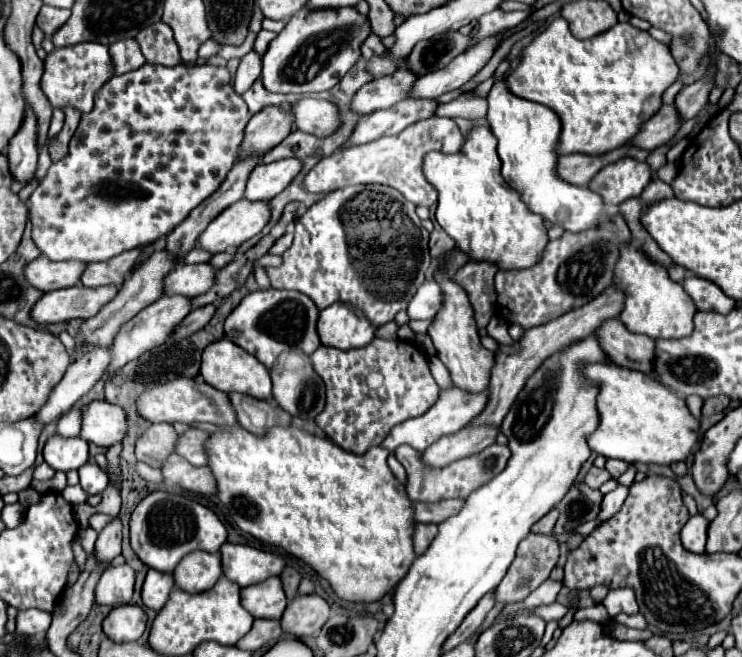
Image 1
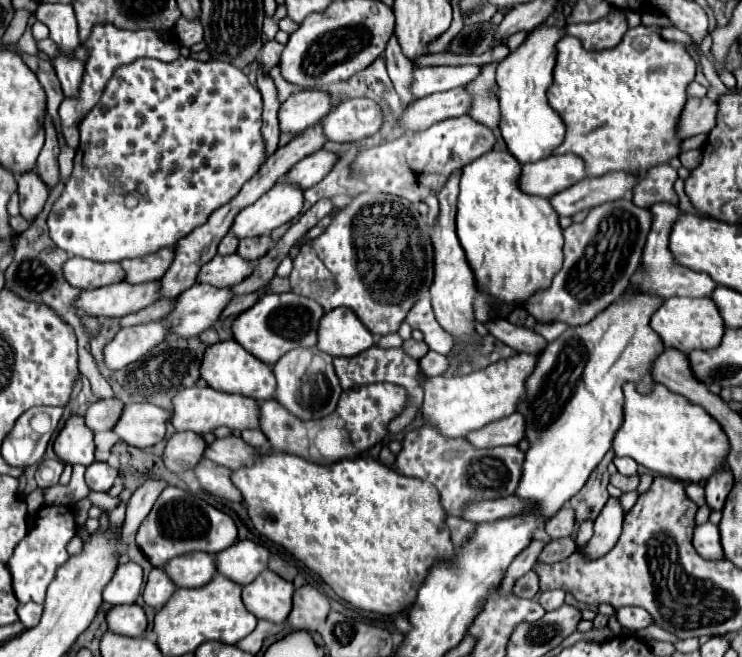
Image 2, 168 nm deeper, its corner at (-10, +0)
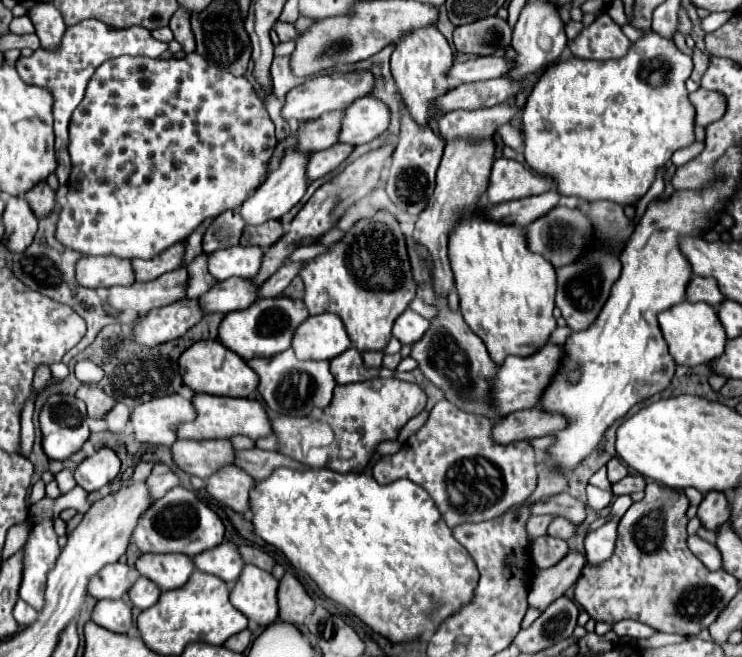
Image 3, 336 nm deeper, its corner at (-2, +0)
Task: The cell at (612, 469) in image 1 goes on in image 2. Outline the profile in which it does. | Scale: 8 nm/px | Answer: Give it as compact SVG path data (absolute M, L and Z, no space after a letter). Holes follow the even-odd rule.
M616 457L614 465L616 465L618 473L622 473L622 475L636 475L636 469L638 469L636 461L630 457Z

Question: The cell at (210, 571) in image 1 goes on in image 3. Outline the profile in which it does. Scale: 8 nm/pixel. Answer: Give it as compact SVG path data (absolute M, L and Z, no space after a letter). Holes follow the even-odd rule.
M140 555L136 561L136 569L140 575L152 579L162 591L178 589L188 583L194 573L194 561L188 555Z

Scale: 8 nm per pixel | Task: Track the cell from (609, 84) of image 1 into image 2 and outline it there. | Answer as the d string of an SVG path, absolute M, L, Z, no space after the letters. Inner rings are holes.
M638 25L628 29L618 47L608 51L584 51L576 37L566 35L558 43L558 57L554 67L554 83L546 97L548 105L560 115L566 127L564 141L552 151L554 155L574 153L586 163L586 175L598 177L610 171L628 171L630 175L644 175L654 165L668 163L682 151L678 137L680 113L686 105L686 87L694 81L696 61L678 41L666 41L658 27Z

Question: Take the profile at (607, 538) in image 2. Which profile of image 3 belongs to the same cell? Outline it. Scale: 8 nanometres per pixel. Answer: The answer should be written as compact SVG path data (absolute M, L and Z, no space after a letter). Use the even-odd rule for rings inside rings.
M572 549L554 567L538 571L532 579L532 587L530 587L530 593L528 593L528 603L544 611L554 599L562 597L566 593L566 589L570 589L576 583L582 567L586 563L588 563L586 553L580 553L580 551Z

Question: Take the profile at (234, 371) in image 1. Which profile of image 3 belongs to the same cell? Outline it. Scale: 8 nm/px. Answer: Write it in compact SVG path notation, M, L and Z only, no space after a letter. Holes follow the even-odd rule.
M198 341L192 347L188 347L180 355L180 371L182 381L196 393L214 393L214 395L226 395L226 397L254 397L258 389L258 375L254 369L248 367L240 355L226 349L220 341Z

